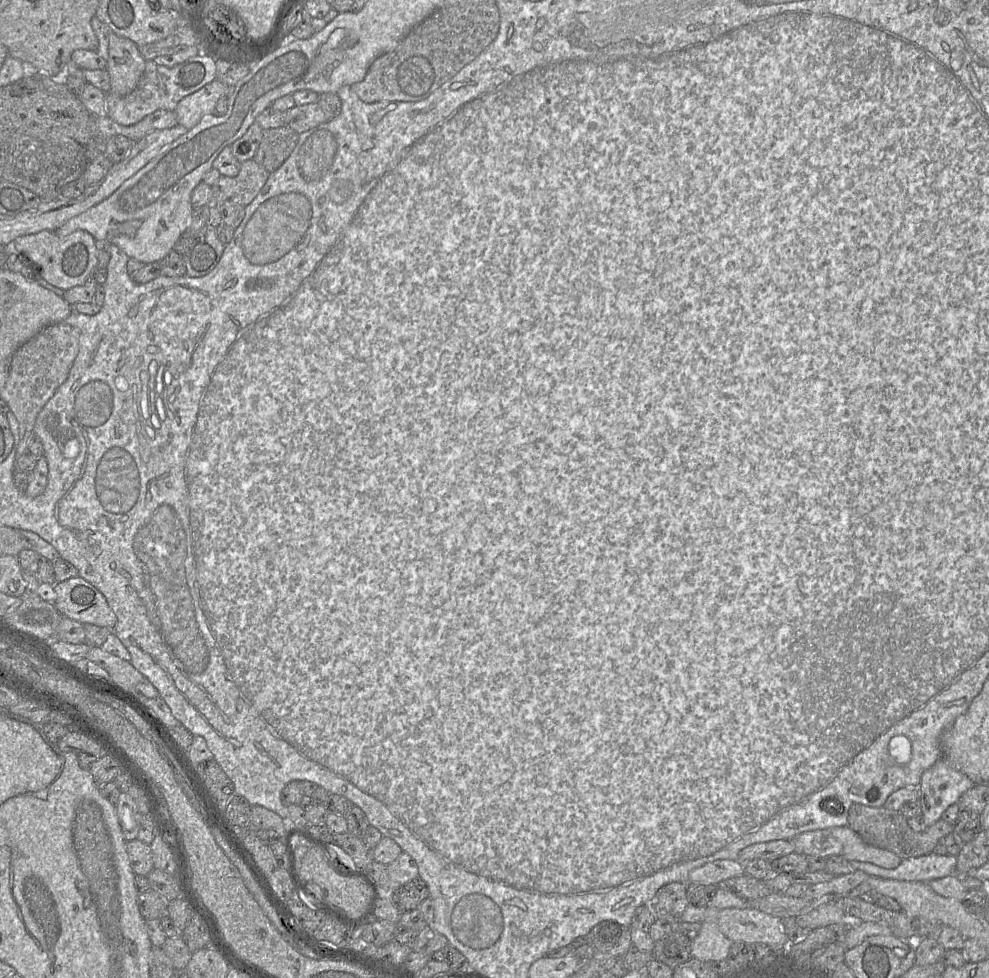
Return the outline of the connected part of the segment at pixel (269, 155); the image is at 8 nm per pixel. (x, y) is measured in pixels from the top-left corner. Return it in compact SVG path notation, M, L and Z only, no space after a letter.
M289 126L263 129L260 145L253 157L266 171L276 171L290 156L299 134Z

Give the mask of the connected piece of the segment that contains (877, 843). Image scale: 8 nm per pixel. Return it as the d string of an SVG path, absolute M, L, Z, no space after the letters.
M853 804L848 813L848 827L854 830L867 844L893 852L902 860L930 854L939 840L954 832L955 823L939 819L922 832L915 832L907 824L907 818L900 810L887 809L884 806L870 807Z

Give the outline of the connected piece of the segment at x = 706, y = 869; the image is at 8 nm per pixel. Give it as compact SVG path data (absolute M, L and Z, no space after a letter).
M716 860L690 871L688 881L693 884L717 885L729 878L744 875L744 865L738 860Z

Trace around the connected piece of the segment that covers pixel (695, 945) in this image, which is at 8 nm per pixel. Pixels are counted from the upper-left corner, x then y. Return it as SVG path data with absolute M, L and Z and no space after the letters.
M704 921L691 941L691 957L702 962L725 960L732 943L714 921Z

